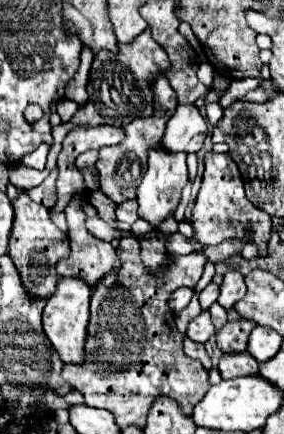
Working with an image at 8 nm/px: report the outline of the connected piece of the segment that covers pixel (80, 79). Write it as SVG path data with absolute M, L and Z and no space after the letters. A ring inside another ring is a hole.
M88 45L82 47L82 61L80 61L80 69L76 71L74 79L68 83L66 87L66 99L76 101L78 105L84 105L88 95L86 95L86 81L88 81L88 71L90 71L90 63L92 63L92 49Z

